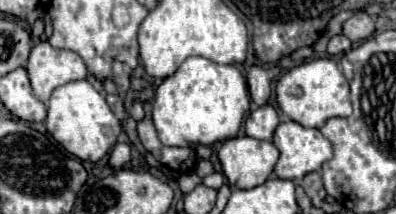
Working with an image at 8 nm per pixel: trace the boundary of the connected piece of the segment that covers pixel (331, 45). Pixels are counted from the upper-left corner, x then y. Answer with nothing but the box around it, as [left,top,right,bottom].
[328,34,352,54]

